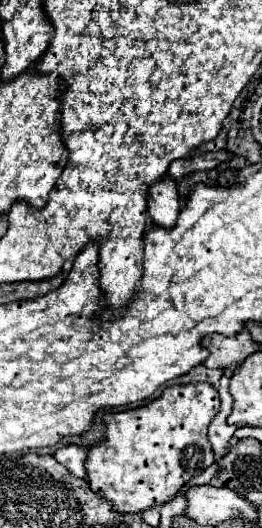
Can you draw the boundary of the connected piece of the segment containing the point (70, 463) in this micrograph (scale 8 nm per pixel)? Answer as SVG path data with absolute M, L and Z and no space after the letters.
M68 445L68 447L62 447L56 451L54 459L58 463L62 463L74 477L84 477L86 475L86 469L84 469L84 463L86 463L86 455L88 451L78 447L78 445Z

